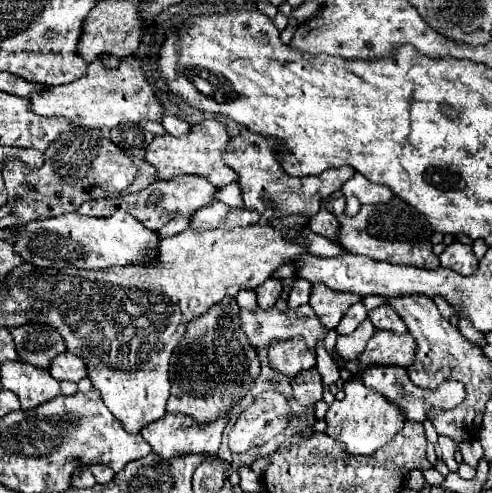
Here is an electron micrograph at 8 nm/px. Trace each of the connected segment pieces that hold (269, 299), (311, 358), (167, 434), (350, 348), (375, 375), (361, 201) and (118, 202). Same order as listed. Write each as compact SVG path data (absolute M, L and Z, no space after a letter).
M270 277L270 279L266 279L260 287L256 287L254 291L256 291L256 297L258 297L258 305L260 305L262 309L268 309L268 307L272 307L272 305L276 303L276 299L280 297L282 283L280 283L278 279Z
M272 343L272 347L268 347L268 363L274 371L296 377L300 371L316 365L316 355L312 355L304 343Z
M166 413L164 419L158 419L156 423L150 423L148 427L144 427L144 431L140 431L140 435L150 443L152 451L162 457L162 459L172 459L176 455L188 455L188 453L208 453L208 455L216 455L218 447L220 447L220 437L222 437L222 429L226 427L230 415L224 413L220 419L216 419L210 425L196 425L196 421L192 421L186 415L172 415Z
M366 317L350 335L338 335L338 341L336 341L338 355L344 359L356 359L356 355L360 355L360 351L366 347L368 339L374 333L378 333L378 329L370 321L370 317Z
M392 365L392 367L368 367L368 371L364 371L360 375L362 383L374 391L378 391L380 395L384 395L390 403L394 403L396 407L400 407L406 415L408 421L416 421L416 423L424 423L428 419L428 413L432 409L442 409L442 411L448 411L452 407L458 407L464 397L466 397L466 391L464 391L464 385L460 381L444 381L440 383L436 389L422 389L422 387L416 387L410 379L408 379L408 371L404 367L398 367L398 365Z
M356 173L348 183L344 183L342 193L346 197L346 211L354 215L360 205L376 205L376 203L386 203L394 197L392 191L388 191L386 185L372 183L364 175Z
M182 175L182 177L170 179L170 181L156 181L156 183L148 185L146 189L142 189L138 193L132 193L132 195L106 197L106 199L96 199L96 201L82 203L78 213L80 215L90 215L90 217L108 217L108 215L114 213L114 209L124 209L130 215L134 215L136 219L140 219L140 223L144 223L144 227L148 227L152 231L160 231L172 219L170 215L192 215L198 209L210 205L214 201L216 191L218 191L218 187L214 187L204 177Z

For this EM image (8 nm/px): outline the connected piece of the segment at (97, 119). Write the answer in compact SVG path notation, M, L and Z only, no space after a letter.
M104 57L88 65L82 79L66 83L64 87L48 87L44 95L32 95L32 111L44 117L64 117L76 127L96 127L112 129L120 123L140 123L140 121L162 121L164 111L160 99L150 89L148 77L136 57L122 59L118 69L104 65Z

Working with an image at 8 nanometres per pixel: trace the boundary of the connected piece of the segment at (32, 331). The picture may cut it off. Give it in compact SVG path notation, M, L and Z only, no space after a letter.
M28 323L12 329L12 337L22 361L28 361L36 367L48 369L50 361L66 351L66 339L50 325Z

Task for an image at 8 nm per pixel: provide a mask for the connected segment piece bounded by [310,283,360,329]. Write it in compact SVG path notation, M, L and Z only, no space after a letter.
M314 283L312 285L310 305L316 311L316 315L320 315L322 323L328 329L334 329L340 323L340 319L348 313L348 309L358 301L360 301L360 295L332 291L324 283Z

